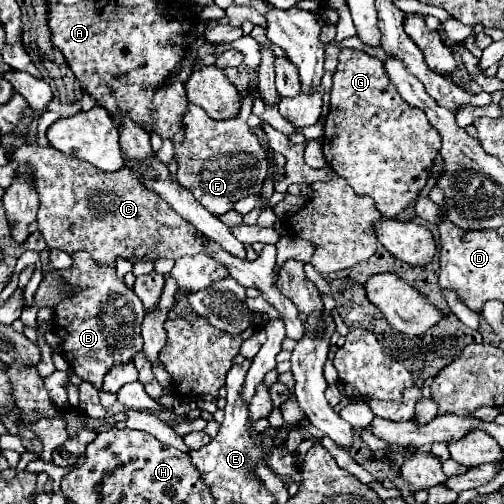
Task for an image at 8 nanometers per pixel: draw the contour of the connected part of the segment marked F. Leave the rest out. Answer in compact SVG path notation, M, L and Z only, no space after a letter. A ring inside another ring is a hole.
M244 94L240 102L240 112L232 120L212 120L200 106L194 104L188 104L188 110L184 114L186 138L176 148L176 178L214 216L232 210L232 206L244 196L260 194L262 182L268 174L266 152L246 124L246 118L250 116L256 98L260 98L260 94Z

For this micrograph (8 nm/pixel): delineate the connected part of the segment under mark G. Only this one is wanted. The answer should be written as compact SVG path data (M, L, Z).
M346 48L340 52L338 68L334 72L334 84L330 88L330 112L324 122L322 146L330 168L346 178L356 194L370 196L382 216L394 218L406 206L416 202L418 192L431 176L434 158L440 152L440 134L428 122L422 110L408 106L408 102L404 102L400 94L396 94L396 86L392 86L382 60L366 52Z

